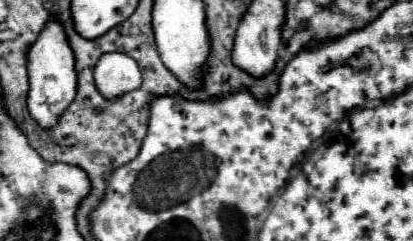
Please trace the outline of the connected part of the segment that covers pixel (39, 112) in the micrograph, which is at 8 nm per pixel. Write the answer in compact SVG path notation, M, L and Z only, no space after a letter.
M49 21L29 51L27 109L29 109L31 117L39 123L39 127L43 127L43 129L55 127L55 123L59 121L63 111L75 99L75 93L77 93L75 87L77 87L77 73L75 73L73 51L67 43L67 37L65 37L61 23Z

